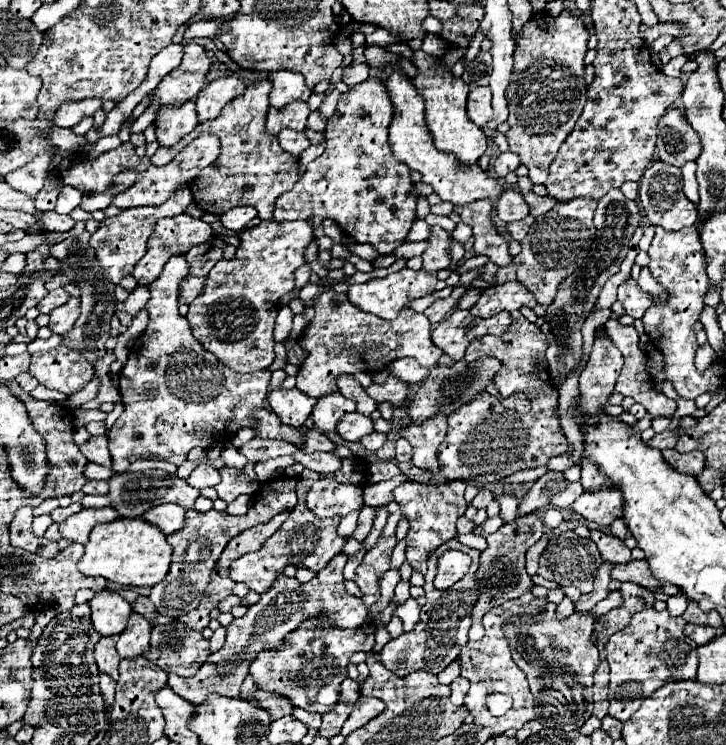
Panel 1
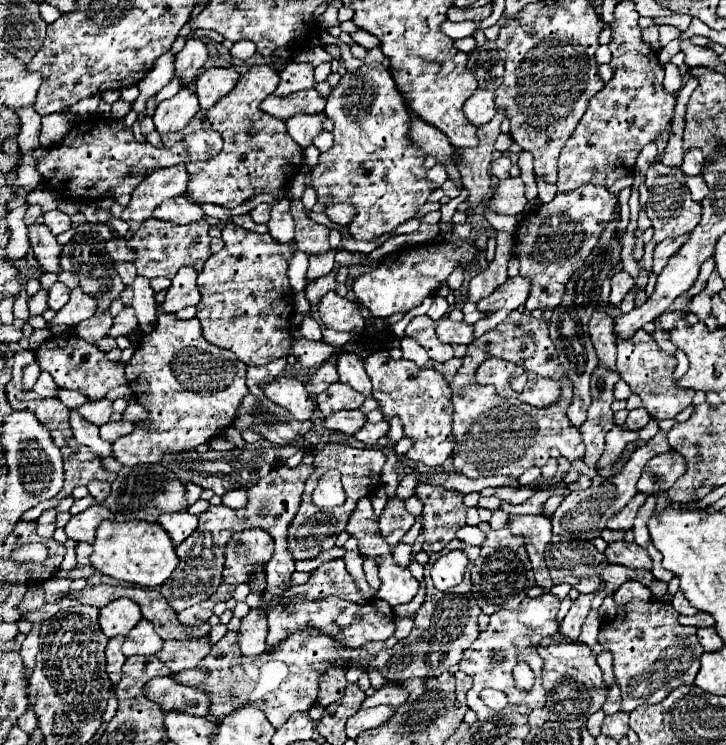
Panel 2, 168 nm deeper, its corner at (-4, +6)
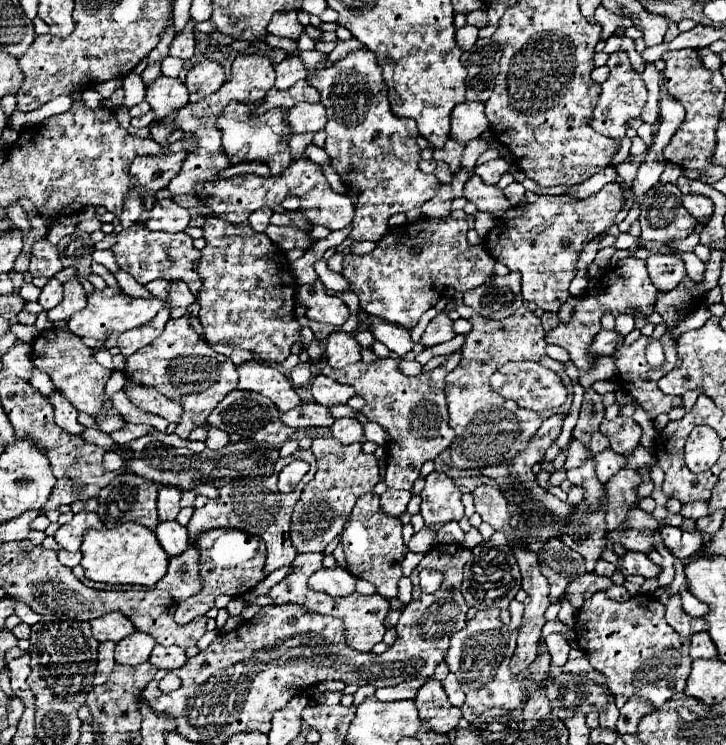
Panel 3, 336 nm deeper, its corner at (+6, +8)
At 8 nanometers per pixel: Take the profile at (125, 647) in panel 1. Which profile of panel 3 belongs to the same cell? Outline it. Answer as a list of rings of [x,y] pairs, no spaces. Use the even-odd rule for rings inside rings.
[[[136,632],[126,642],[116,644],[116,662],[118,664],[128,664],[128,666],[138,666],[144,664],[150,658],[150,652],[154,648],[154,638],[148,634]]]

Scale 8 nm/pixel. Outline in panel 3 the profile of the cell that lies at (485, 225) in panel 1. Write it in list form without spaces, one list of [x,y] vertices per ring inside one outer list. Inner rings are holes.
[[[448,140],[442,148],[436,148],[434,150],[434,160],[444,160],[450,170],[456,174],[460,170],[460,158],[462,158],[462,152],[464,152],[464,146],[460,142],[454,142],[454,140]]]

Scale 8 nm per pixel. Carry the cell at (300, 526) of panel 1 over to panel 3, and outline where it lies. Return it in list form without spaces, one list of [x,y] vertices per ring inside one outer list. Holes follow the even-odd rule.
[[[336,438],[314,440],[312,452],[318,460],[314,480],[302,490],[292,514],[292,544],[298,552],[324,552],[336,536],[342,534],[354,502],[378,482],[378,462],[374,454],[364,454],[360,444],[340,444]]]

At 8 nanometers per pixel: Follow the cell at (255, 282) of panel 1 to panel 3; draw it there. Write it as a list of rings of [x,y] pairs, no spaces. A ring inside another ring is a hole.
[[[206,218],[202,230],[206,246],[202,248],[202,262],[198,266],[198,274],[202,278],[202,290],[198,294],[198,306],[200,306],[198,318],[204,326],[206,340],[210,344],[240,346],[250,350],[258,360],[282,364],[290,356],[292,344],[300,340],[300,330],[302,330],[302,326],[294,318],[296,280],[292,276],[284,252],[266,234],[254,232],[248,222],[230,224],[224,222],[222,218]]]

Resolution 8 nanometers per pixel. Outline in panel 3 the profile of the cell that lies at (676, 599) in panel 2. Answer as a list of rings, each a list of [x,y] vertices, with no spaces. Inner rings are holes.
[[[682,590],[680,596],[682,596],[682,606],[684,606],[686,614],[690,614],[694,618],[704,618],[708,614],[708,606],[704,602],[700,602],[696,596],[692,596],[688,590]]]

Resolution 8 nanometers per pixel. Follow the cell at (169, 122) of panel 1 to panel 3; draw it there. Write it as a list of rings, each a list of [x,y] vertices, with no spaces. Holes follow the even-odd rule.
[[[158,76],[146,88],[146,102],[156,112],[156,120],[168,116],[172,110],[184,108],[188,104],[188,90],[180,78]]]

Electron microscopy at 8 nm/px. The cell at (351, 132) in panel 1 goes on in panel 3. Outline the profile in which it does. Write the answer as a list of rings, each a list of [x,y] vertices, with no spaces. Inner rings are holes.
[[[360,48],[350,52],[346,58],[328,64],[326,60],[316,64],[316,74],[310,80],[310,84],[322,94],[322,104],[326,106],[328,112],[328,122],[324,132],[328,134],[326,138],[326,154],[332,160],[334,170],[340,174],[344,184],[352,190],[356,188],[360,192],[356,200],[356,214],[354,214],[354,228],[350,232],[352,240],[370,240],[378,242],[386,232],[388,232],[388,218],[398,212],[408,212],[412,208],[422,206],[440,188],[440,182],[436,180],[434,174],[424,174],[418,168],[420,160],[420,148],[416,144],[418,138],[418,128],[416,122],[410,118],[398,118],[392,114],[388,106],[388,92],[386,84],[382,78],[382,70],[376,64],[374,52]]]

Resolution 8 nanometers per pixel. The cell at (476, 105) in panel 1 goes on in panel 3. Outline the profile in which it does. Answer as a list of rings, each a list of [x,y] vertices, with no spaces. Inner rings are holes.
[[[462,102],[452,110],[452,128],[450,138],[458,140],[460,144],[468,144],[472,138],[482,136],[484,130],[488,130],[488,122],[484,116],[484,104],[482,102]]]

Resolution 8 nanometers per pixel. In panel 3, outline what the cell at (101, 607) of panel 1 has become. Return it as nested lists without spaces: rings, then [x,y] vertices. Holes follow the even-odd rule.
[[[114,612],[114,614],[104,614],[102,618],[96,618],[94,622],[90,622],[92,626],[92,636],[98,642],[114,642],[118,644],[120,640],[124,640],[126,636],[132,636],[136,630],[132,626],[132,622],[128,618],[122,618],[122,614]]]

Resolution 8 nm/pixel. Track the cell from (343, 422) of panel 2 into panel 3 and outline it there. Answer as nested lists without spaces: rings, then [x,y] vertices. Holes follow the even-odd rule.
[[[316,402],[300,404],[290,412],[280,414],[280,420],[290,428],[308,428],[308,426],[332,426],[334,418],[328,414],[326,406]]]

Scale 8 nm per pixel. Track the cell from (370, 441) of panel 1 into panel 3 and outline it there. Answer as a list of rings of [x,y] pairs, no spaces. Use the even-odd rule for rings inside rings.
[[[340,418],[340,420],[334,422],[334,426],[330,430],[332,430],[332,436],[338,438],[342,444],[358,442],[364,436],[362,424],[354,418]]]

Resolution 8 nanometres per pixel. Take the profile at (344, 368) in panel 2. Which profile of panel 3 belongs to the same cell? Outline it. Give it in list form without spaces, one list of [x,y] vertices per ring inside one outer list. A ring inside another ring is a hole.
[[[332,332],[326,340],[326,362],[332,368],[342,368],[346,364],[354,364],[360,360],[362,346],[356,342],[352,334]]]

